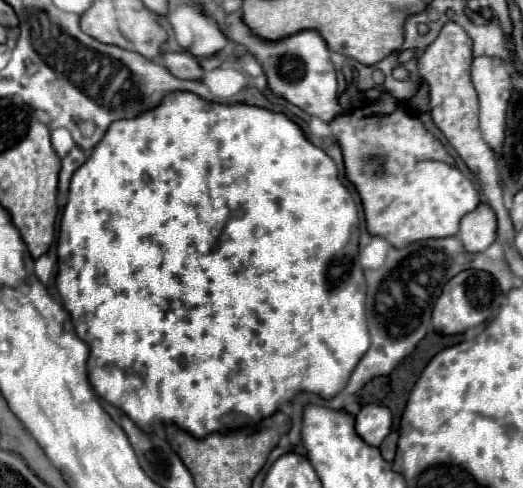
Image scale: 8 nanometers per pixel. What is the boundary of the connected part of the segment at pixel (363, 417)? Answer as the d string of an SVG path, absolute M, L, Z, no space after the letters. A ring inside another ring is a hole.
M375 403L361 407L361 411L355 417L355 429L359 437L373 447L379 447L381 441L389 435L391 423L393 423L391 411L385 405Z

